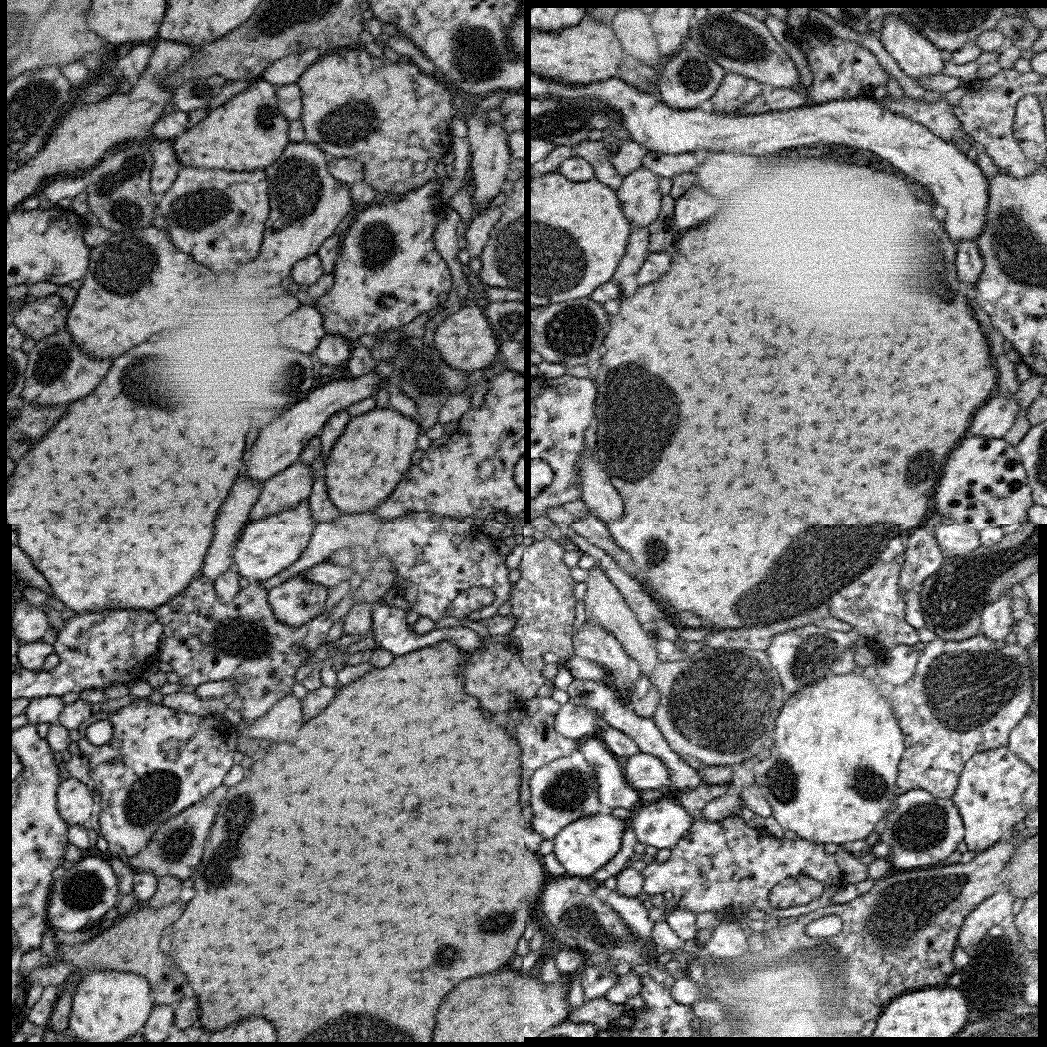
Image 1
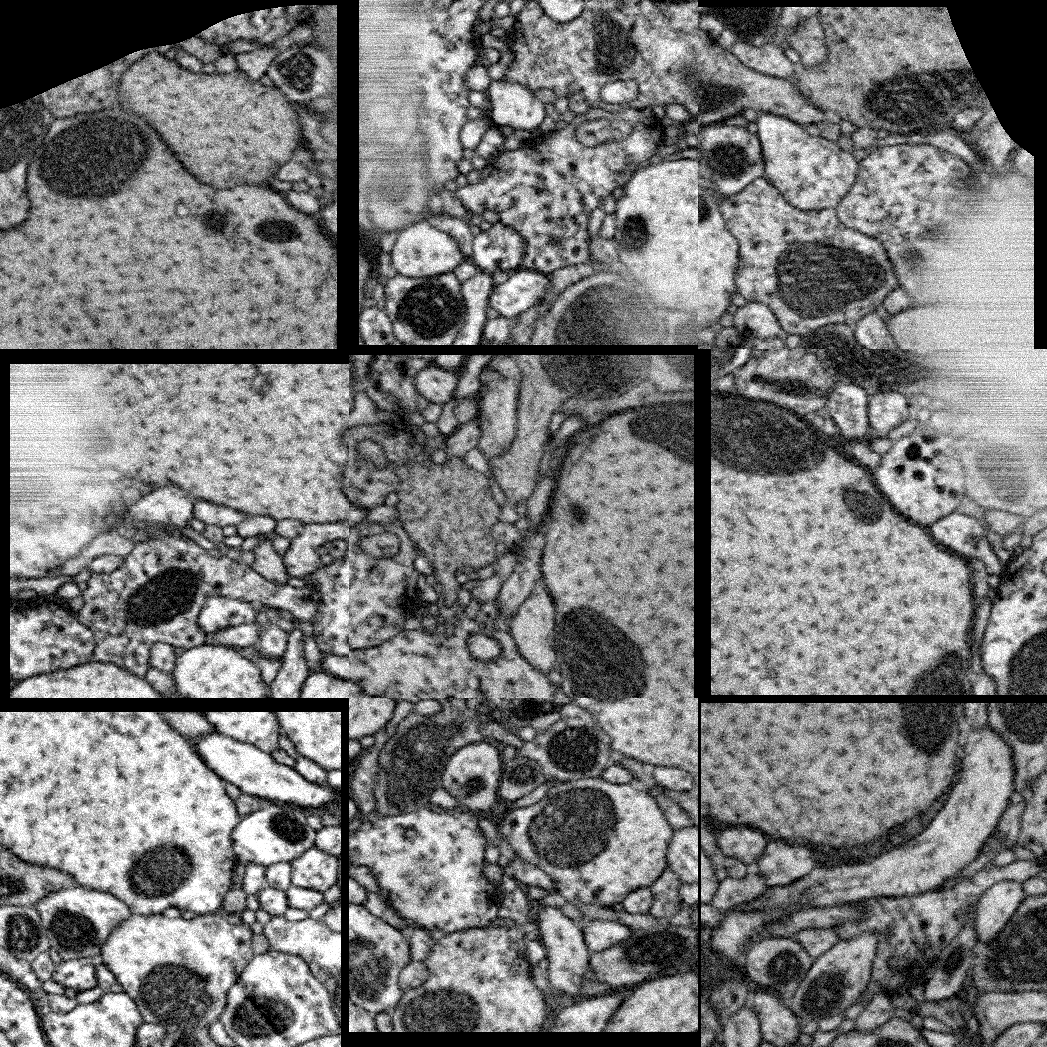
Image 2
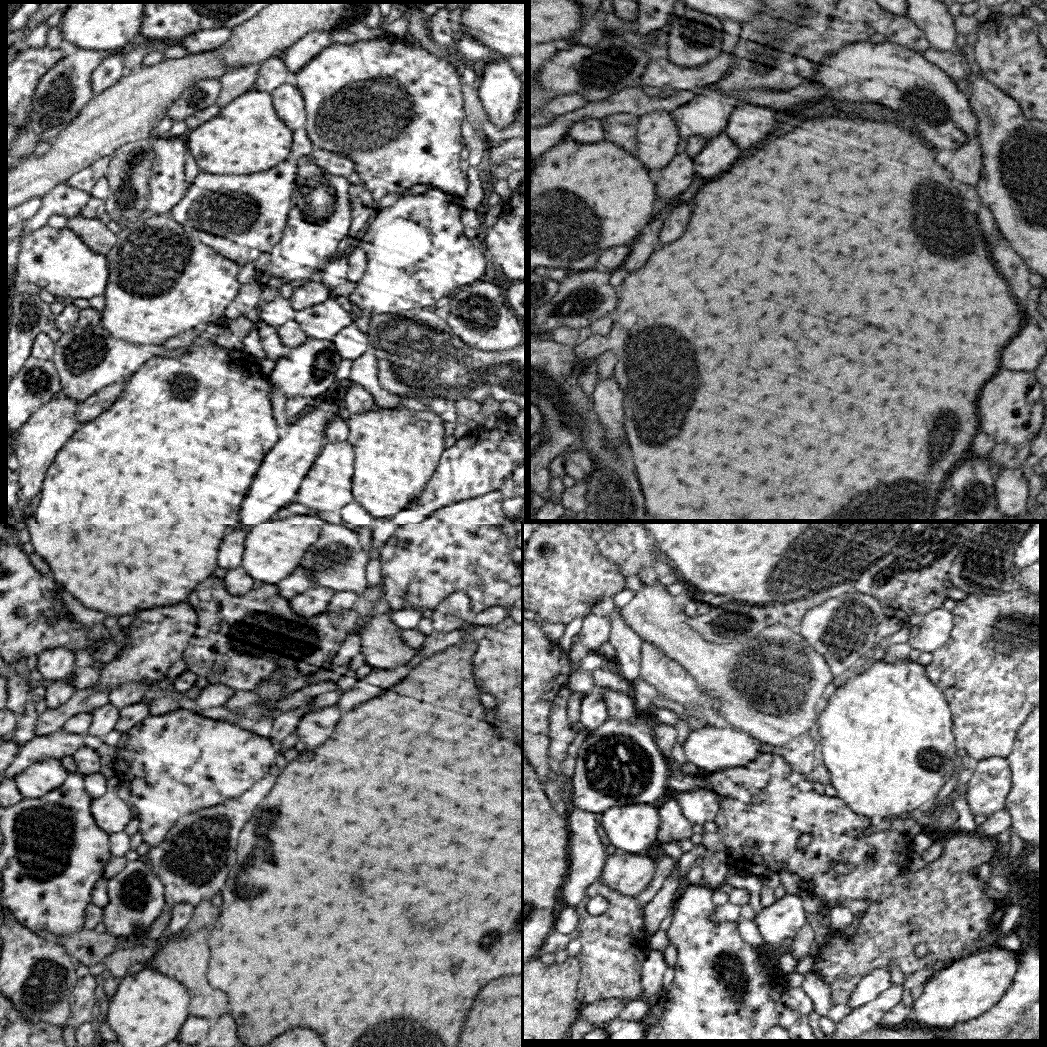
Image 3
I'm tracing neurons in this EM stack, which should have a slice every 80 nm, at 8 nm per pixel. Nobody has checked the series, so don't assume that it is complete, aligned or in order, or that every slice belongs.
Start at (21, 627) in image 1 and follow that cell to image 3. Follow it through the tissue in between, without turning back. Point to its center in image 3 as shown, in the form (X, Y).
(56, 665)

